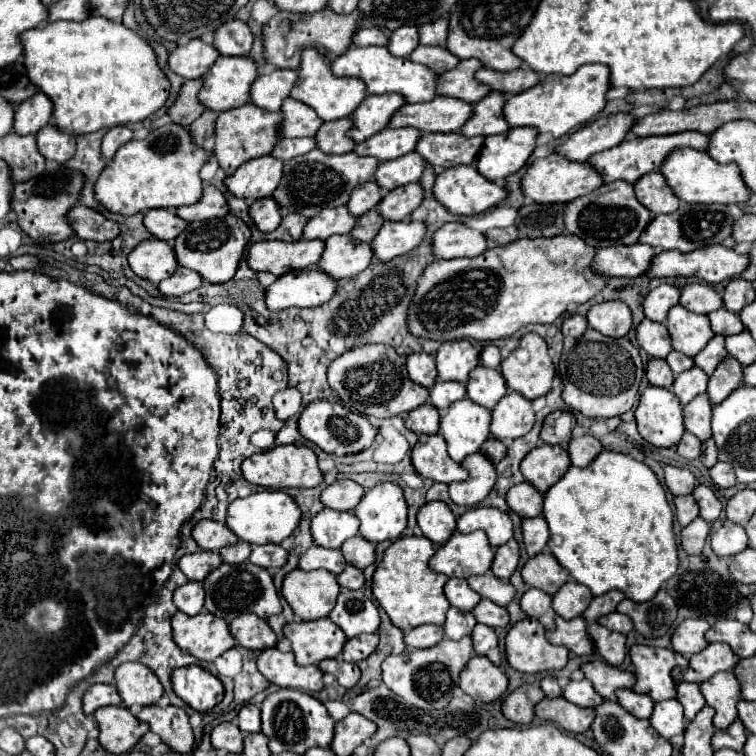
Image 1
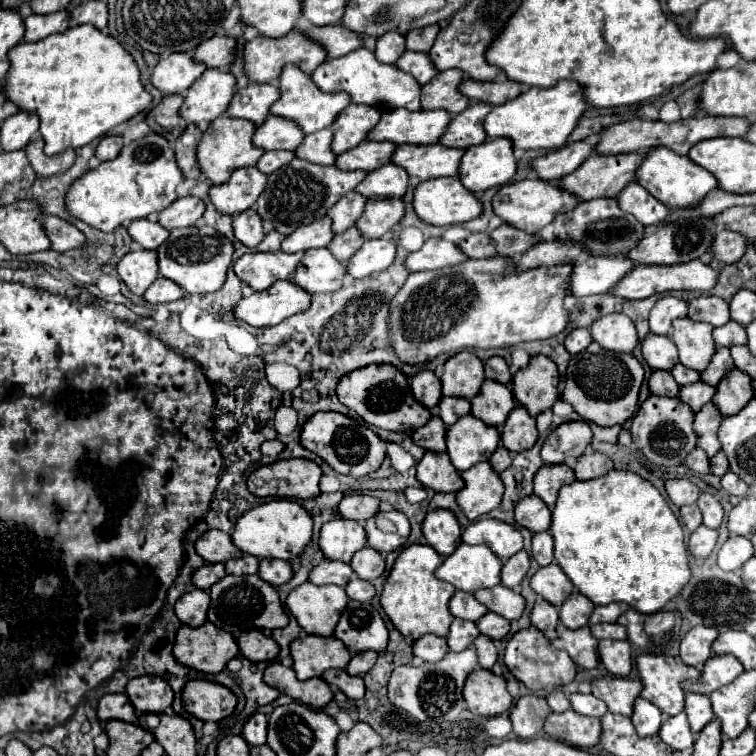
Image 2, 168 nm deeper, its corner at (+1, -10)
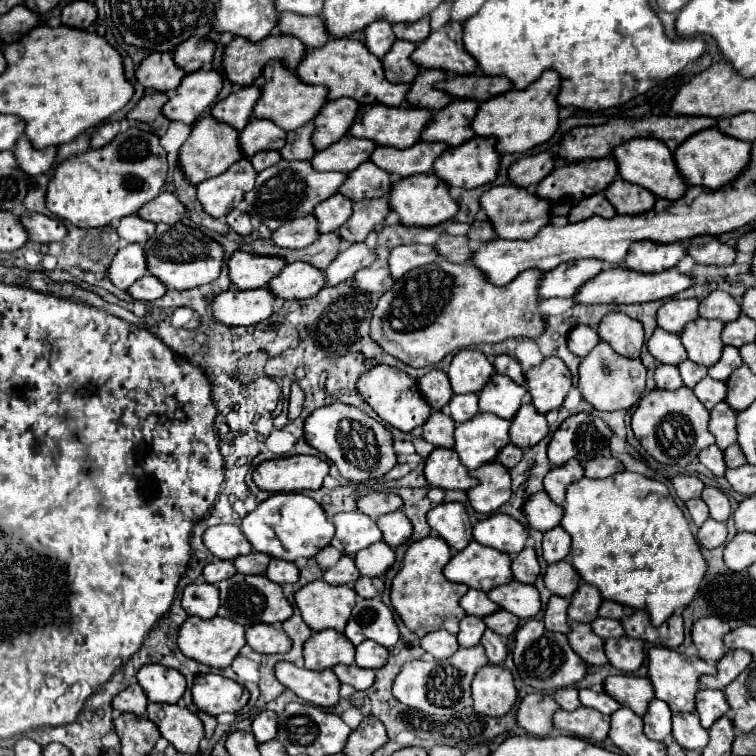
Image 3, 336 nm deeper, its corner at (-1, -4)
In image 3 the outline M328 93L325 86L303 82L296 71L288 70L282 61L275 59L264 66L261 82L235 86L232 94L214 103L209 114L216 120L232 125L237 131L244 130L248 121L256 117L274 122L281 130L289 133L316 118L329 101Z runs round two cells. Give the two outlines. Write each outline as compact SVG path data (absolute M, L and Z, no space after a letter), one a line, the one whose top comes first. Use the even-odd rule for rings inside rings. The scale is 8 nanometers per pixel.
M277 59L269 61L264 66L260 85L261 96L254 105L253 117L274 122L286 133L313 121L329 101L328 88L303 82L296 71L288 70L282 61Z
M260 82L235 86L232 94L214 103L209 114L216 120L232 125L237 131L244 130L253 118L254 105L260 96Z

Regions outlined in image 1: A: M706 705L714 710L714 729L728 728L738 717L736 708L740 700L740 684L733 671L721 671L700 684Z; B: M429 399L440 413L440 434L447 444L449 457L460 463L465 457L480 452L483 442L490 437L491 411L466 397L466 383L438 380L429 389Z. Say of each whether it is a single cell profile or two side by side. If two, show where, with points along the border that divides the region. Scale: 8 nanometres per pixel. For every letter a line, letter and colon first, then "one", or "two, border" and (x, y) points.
A: one
B: two, border (466, 397), (453, 401), (440, 415)

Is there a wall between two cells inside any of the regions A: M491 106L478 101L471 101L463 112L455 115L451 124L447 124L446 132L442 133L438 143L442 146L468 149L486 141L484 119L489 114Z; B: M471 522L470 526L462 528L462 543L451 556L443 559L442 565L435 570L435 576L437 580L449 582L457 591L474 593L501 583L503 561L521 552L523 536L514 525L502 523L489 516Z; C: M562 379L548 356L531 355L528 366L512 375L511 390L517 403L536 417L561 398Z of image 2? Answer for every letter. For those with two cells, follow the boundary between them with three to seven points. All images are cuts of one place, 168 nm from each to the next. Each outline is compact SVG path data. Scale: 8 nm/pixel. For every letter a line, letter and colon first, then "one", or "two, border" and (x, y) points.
A: one
B: two, border (462, 542), (471, 545), (481, 543), (488, 547), (502, 561)
C: one

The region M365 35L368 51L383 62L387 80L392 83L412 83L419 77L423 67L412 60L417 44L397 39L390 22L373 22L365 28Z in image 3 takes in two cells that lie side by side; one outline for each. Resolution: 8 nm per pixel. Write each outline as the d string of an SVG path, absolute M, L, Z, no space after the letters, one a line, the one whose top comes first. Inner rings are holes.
M384 20L370 24L365 28L365 35L368 51L379 59L384 58L384 55L389 52L397 39L393 25Z
M396 39L389 52L381 58L387 80L392 83L412 83L419 77L423 67L412 60L417 44L409 40Z

